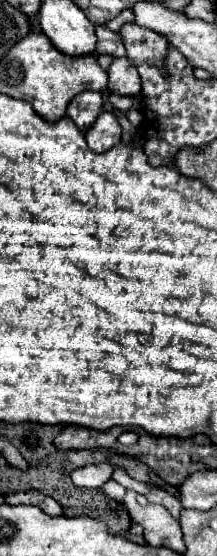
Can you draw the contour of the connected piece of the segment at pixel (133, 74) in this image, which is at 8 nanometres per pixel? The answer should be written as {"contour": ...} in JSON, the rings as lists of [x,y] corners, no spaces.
{"contour":[[[114,58],[108,68],[108,90],[120,96],[140,94],[140,74],[128,58]]]}

